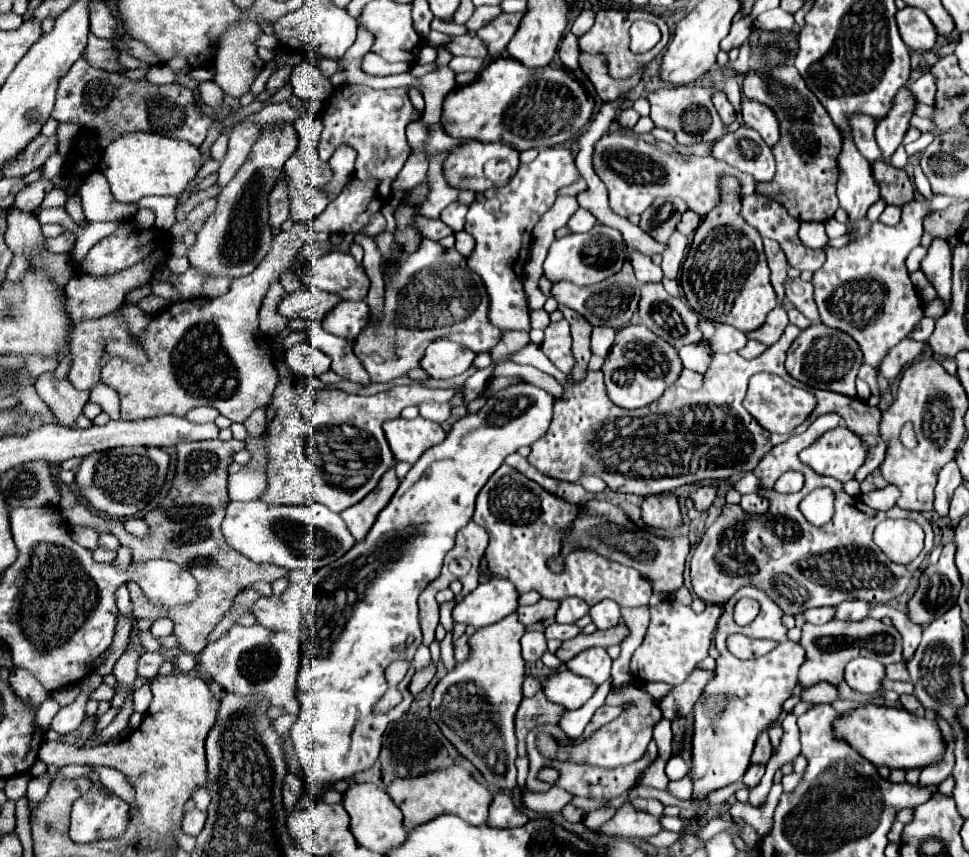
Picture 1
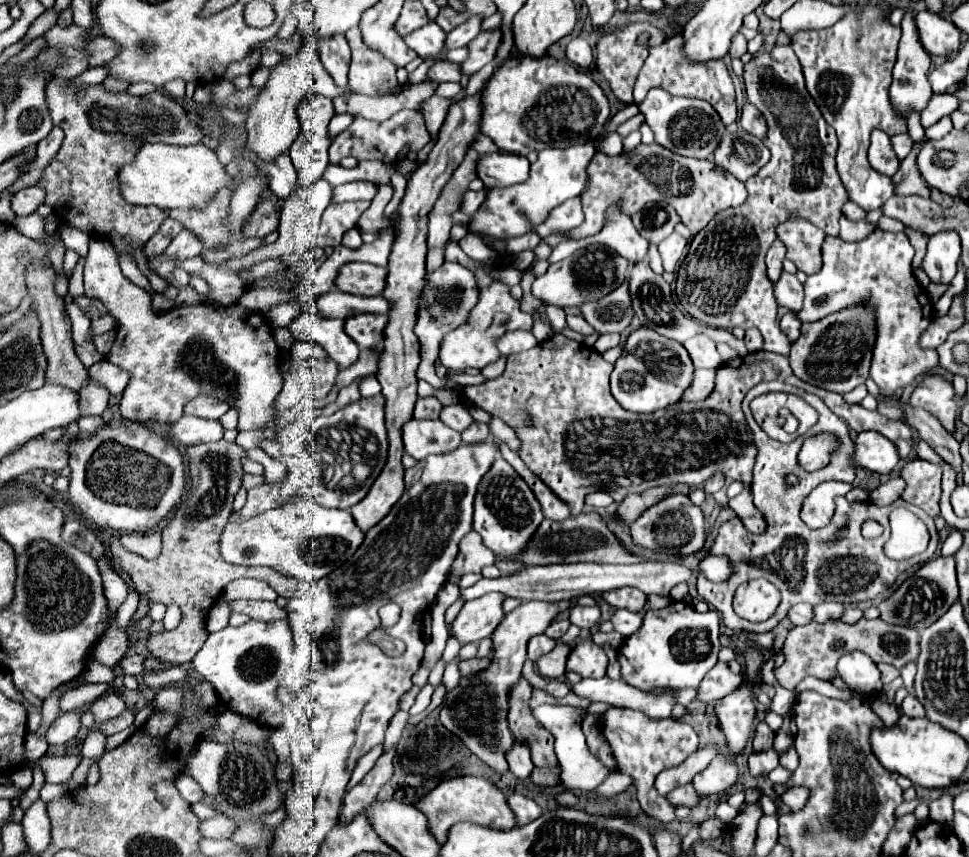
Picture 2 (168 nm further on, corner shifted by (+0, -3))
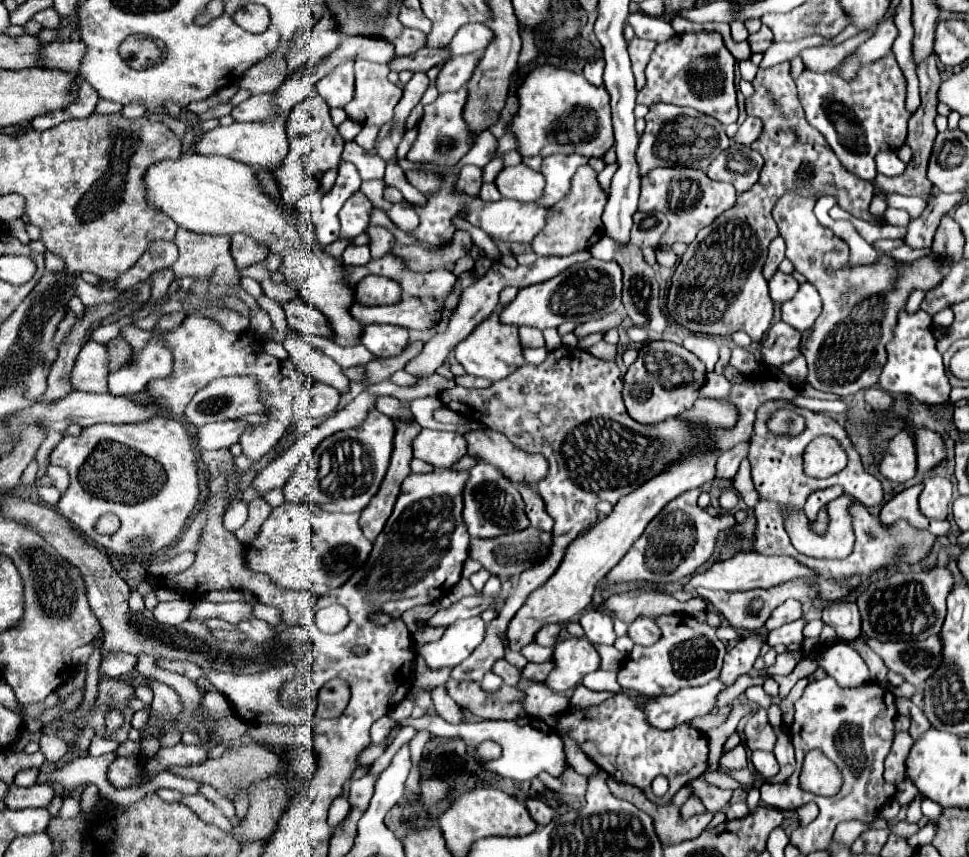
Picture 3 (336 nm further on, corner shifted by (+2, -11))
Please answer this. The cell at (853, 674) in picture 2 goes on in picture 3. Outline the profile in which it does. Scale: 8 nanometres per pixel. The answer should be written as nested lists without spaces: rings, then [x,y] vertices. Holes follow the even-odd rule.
[[[844,642],[832,644],[824,654],[820,654],[818,664],[842,686],[842,688],[860,688],[870,682],[870,672],[864,660],[856,650],[844,646]]]

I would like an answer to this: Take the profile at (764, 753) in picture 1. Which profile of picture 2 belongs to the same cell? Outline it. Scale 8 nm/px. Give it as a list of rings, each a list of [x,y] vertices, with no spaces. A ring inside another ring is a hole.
[[[760,722],[754,730],[754,750],[756,752],[764,752],[764,750],[770,750],[772,744],[774,744],[774,730],[768,728],[766,722]]]

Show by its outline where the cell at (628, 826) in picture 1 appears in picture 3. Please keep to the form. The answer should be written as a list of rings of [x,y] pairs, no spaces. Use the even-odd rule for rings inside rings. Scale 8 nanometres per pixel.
[[[620,694],[610,696],[596,708],[588,710],[572,710],[560,714],[558,730],[570,730],[570,734],[580,742],[584,754],[606,770],[614,780],[638,786],[648,800],[654,804],[670,804],[674,794],[690,782],[690,778],[698,778],[708,766],[708,742],[706,736],[688,724],[676,726],[672,730],[656,730],[644,722],[642,710],[636,704]],[[656,776],[666,776],[670,782],[668,794],[656,798],[650,790],[650,784]]]

